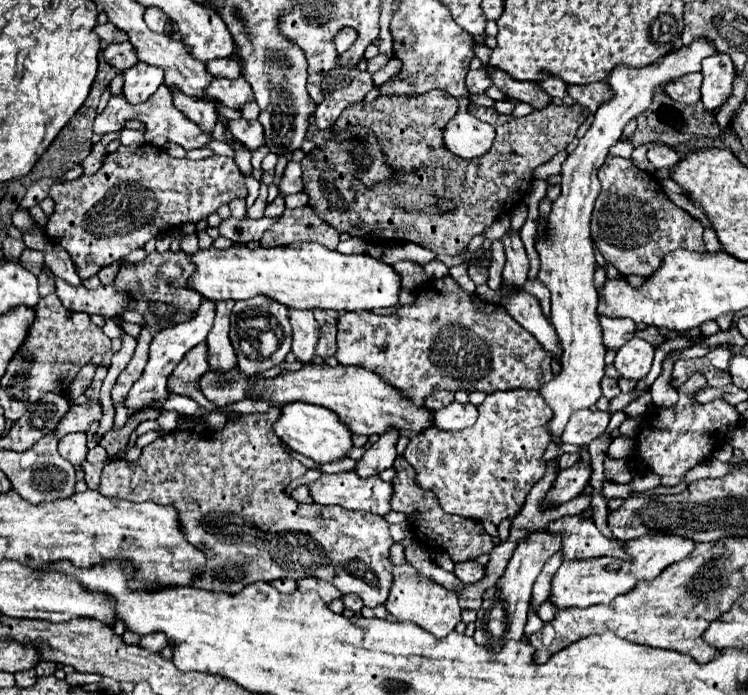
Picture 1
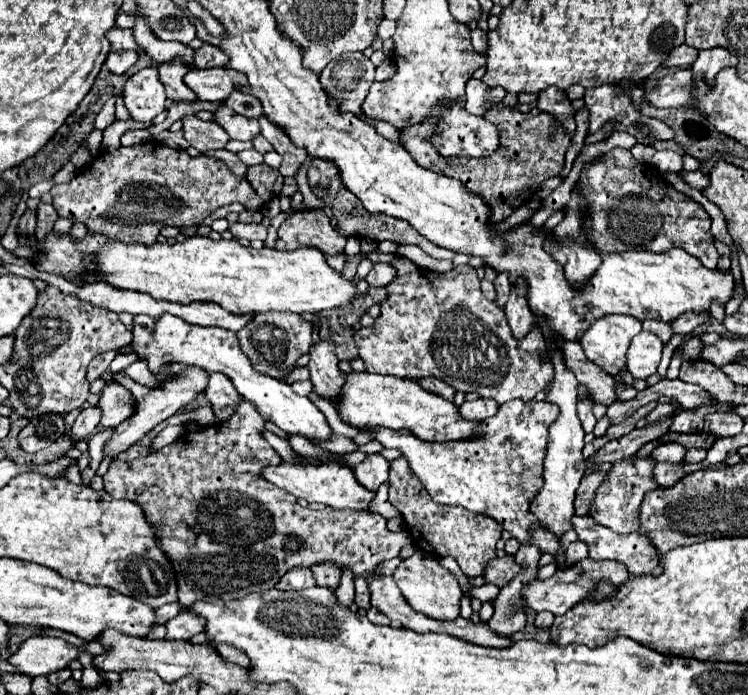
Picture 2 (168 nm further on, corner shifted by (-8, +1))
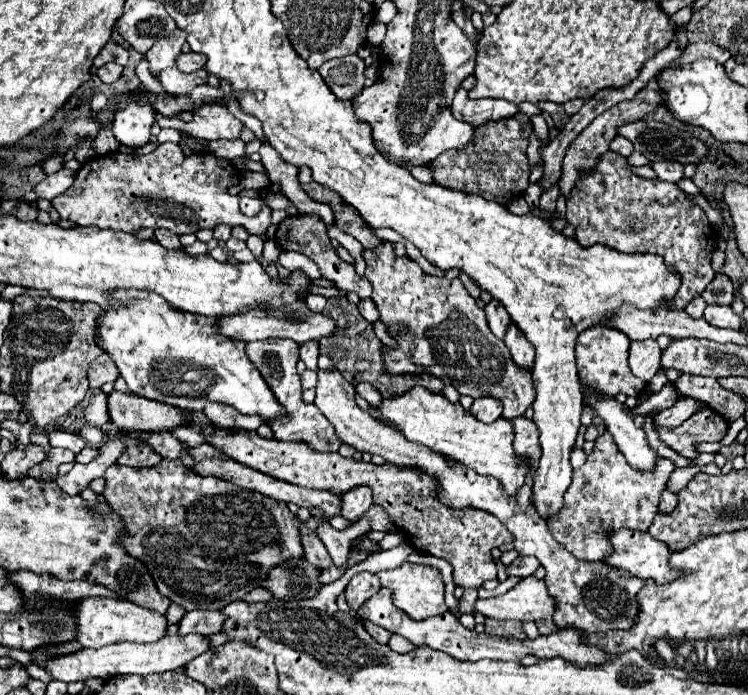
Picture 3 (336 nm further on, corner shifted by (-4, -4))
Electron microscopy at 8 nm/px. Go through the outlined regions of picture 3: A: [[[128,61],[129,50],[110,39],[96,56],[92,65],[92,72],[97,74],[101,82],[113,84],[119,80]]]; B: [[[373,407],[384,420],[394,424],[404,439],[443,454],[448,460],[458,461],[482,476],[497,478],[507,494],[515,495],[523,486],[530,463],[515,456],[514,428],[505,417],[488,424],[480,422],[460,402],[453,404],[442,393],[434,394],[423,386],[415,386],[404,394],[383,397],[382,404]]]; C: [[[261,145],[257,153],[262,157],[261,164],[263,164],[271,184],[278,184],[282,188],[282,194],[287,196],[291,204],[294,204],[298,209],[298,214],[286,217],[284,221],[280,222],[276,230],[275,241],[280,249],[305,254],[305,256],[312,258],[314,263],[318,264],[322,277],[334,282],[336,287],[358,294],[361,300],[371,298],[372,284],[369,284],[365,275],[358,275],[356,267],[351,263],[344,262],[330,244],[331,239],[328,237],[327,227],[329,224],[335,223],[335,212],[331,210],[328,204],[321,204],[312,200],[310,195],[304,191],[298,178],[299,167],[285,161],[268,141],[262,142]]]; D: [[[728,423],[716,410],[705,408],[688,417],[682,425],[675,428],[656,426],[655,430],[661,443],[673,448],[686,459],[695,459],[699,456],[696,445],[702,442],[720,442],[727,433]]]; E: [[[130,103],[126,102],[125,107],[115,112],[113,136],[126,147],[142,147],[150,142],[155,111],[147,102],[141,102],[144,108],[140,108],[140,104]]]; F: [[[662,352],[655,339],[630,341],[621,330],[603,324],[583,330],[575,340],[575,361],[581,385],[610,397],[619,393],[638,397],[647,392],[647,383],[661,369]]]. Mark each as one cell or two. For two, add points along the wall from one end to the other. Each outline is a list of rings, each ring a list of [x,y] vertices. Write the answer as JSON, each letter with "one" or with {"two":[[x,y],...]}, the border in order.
{"A":{"two":[[124,67],[115,61],[107,61],[93,71]]},"B":"one","C":{"two":[[298,213],[314,213],[327,226]]},"D":"one","E":"one","F":{"two":[[631,341],[627,359],[629,369],[646,383]]}}

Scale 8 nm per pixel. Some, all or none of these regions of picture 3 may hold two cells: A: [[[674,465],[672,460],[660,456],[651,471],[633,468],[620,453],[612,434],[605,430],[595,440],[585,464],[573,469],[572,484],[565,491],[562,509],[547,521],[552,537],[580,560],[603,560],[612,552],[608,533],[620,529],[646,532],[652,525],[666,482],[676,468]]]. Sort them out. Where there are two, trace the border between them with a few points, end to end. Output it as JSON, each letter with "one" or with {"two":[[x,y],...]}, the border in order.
{"A":"one"}

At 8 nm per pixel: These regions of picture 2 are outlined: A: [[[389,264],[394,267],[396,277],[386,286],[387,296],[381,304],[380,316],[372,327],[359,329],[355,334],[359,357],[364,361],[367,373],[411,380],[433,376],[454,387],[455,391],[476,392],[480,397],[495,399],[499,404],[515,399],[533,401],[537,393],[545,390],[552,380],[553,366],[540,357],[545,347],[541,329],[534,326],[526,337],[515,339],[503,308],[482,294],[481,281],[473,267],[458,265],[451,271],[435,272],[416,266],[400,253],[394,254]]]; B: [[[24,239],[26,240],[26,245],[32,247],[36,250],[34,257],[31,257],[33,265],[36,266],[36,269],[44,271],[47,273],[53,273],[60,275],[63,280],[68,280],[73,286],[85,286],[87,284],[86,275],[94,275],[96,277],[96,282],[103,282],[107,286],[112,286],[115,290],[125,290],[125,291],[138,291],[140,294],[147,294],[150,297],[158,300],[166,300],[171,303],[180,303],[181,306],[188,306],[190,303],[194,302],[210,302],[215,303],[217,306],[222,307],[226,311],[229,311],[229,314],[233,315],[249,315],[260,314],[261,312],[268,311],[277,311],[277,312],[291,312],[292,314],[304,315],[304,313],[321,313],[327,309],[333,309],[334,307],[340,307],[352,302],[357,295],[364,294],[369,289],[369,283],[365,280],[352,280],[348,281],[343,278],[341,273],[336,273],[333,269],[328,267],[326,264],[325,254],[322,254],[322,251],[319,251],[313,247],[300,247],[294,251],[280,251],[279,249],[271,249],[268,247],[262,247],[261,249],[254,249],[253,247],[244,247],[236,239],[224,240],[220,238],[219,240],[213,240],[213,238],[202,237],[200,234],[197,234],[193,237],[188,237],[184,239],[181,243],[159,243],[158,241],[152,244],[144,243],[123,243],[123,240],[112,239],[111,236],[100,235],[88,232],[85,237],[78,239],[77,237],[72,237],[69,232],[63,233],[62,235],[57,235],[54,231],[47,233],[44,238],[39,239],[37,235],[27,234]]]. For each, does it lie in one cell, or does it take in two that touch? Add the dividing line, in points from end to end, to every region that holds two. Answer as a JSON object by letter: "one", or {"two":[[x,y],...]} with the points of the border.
{"A":"one","B":"one"}

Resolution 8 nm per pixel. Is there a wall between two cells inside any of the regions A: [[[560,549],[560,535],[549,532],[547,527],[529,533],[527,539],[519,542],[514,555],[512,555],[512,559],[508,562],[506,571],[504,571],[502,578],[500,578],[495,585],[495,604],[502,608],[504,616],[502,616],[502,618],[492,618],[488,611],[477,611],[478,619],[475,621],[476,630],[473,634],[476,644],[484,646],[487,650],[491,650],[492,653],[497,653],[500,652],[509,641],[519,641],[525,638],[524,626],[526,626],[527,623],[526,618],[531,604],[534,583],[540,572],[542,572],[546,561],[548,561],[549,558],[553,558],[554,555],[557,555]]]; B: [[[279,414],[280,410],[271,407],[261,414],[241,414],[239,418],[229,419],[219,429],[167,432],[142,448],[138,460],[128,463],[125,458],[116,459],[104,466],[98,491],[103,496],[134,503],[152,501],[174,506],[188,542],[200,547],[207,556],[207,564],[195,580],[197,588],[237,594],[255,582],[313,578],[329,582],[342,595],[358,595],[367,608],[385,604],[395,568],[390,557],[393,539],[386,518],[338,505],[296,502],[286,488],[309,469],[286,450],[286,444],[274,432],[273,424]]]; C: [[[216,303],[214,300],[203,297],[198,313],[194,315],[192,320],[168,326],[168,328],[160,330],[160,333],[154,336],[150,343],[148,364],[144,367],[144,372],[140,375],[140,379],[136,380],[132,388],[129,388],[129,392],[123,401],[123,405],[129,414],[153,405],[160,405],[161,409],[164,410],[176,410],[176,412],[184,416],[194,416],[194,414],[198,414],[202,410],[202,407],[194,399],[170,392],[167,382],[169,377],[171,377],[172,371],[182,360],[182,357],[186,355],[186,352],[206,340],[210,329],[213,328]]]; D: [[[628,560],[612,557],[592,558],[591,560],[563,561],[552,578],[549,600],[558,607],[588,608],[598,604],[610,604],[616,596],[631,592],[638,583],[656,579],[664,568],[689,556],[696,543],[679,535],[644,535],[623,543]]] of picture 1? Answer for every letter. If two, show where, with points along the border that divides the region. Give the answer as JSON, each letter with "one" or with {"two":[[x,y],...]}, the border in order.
{"A":"one","B":"one","C":"one","D":"one"}

